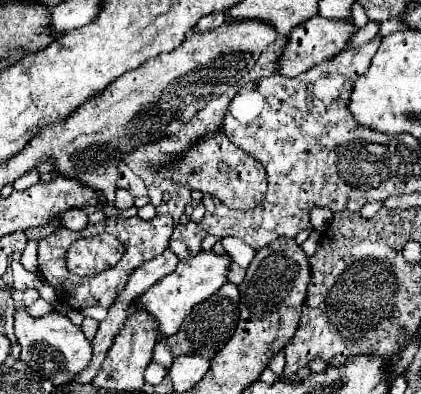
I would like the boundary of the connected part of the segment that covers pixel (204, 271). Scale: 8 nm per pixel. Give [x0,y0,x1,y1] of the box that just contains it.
[134,251,230,337]

